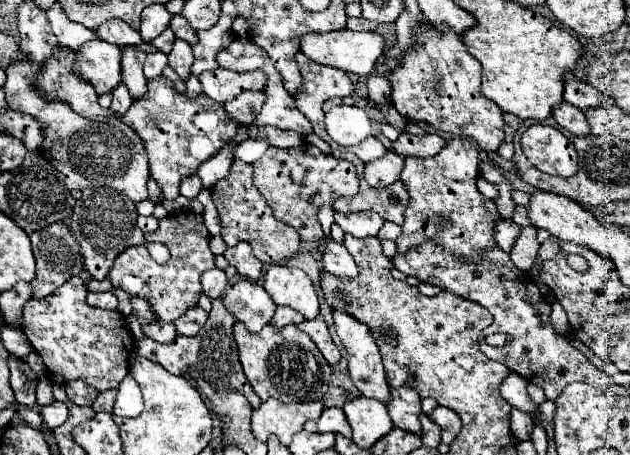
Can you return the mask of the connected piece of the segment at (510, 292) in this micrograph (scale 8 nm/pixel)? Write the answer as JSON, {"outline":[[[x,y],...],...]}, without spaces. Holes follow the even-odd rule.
{"outline":[[[422,244],[422,248],[416,248],[414,252],[396,254],[392,260],[398,270],[402,270],[408,276],[418,278],[420,282],[428,282],[432,286],[438,286],[442,290],[448,290],[452,294],[458,294],[466,300],[474,300],[490,310],[494,316],[492,326],[488,326],[480,336],[480,350],[496,362],[506,364],[510,370],[520,374],[532,384],[538,384],[544,388],[548,400],[556,400],[564,386],[572,382],[586,382],[592,386],[606,388],[612,384],[612,380],[606,380],[606,374],[600,372],[582,352],[578,352],[568,338],[556,334],[550,326],[550,304],[540,294],[532,274],[526,274],[518,270],[510,256],[494,246],[494,252],[486,256],[482,264],[458,264],[454,256],[446,256],[440,248],[434,248],[434,244]],[[492,332],[506,332],[514,338],[514,344],[494,348],[484,342],[484,338]]]}

